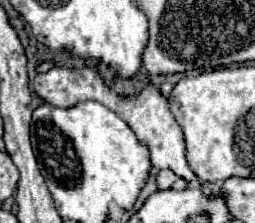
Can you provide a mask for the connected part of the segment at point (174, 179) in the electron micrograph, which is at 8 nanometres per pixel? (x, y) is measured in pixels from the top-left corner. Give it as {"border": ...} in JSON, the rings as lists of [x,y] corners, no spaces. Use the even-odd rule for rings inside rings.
{"border":[[[162,170],[162,172],[156,176],[156,182],[158,182],[158,190],[170,190],[170,188],[174,188],[174,190],[184,190],[184,188],[190,184],[188,180],[176,176],[172,170]]]}

